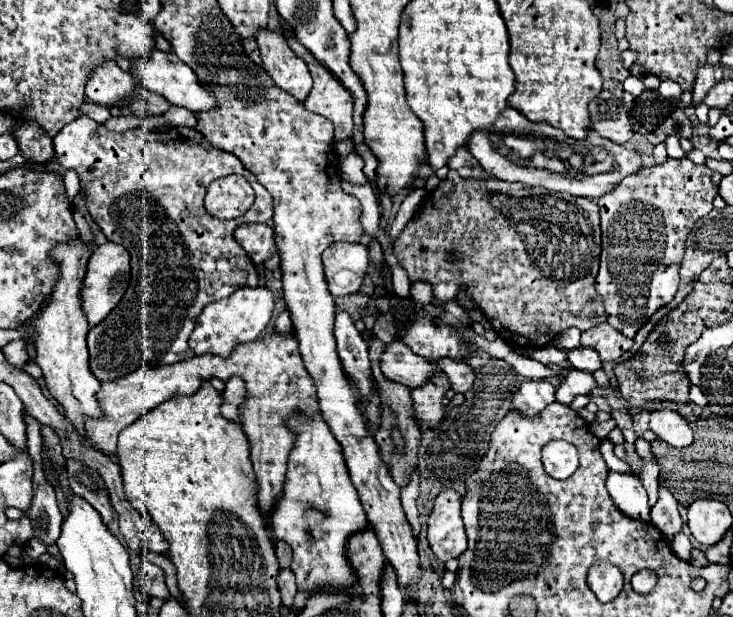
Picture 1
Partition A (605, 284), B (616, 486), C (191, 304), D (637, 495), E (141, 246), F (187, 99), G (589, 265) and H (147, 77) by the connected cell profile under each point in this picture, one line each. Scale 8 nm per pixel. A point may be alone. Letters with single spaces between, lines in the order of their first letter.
A
B D
C E
F H
G

